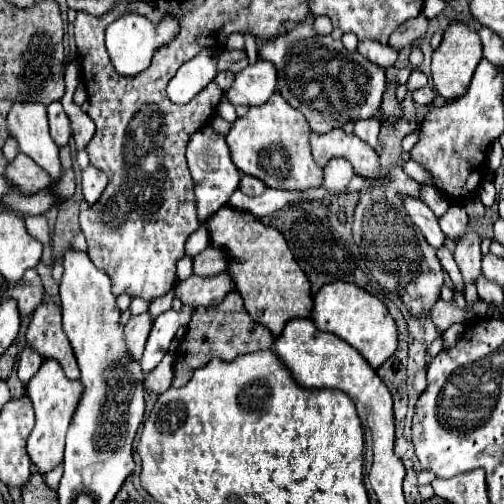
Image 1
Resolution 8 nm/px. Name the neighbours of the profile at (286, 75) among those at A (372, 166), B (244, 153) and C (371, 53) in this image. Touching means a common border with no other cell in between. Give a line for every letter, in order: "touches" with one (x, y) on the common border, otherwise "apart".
A: touches (325, 131)
B: touches (295, 108)
C: touches (370, 60)

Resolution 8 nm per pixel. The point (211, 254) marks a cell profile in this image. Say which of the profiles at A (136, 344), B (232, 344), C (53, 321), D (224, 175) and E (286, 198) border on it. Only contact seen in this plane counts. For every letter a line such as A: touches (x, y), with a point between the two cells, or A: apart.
A: apart
B: apart
C: apart
D: apart
E: apart

